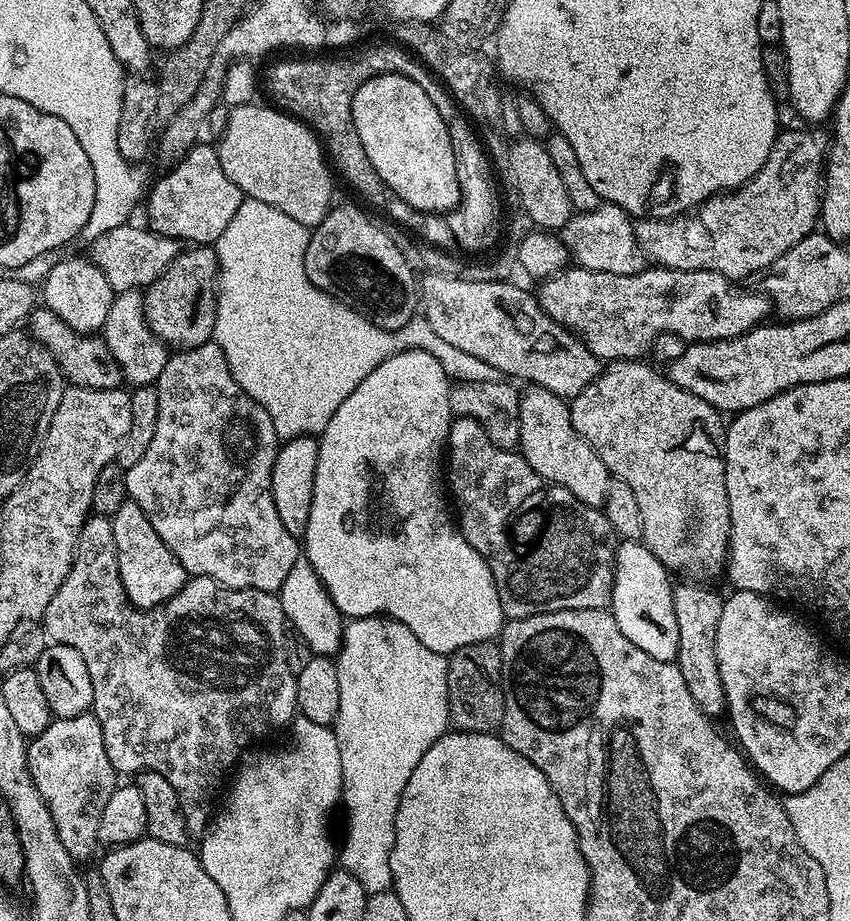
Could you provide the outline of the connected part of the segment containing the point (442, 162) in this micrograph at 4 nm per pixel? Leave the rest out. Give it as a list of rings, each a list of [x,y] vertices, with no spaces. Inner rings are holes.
[[[387,72],[366,81],[356,91],[352,99],[352,117],[358,130],[358,138],[366,150],[366,158],[370,158],[370,166],[410,206],[423,212],[447,214],[460,203],[460,183],[456,173],[456,155],[452,149],[452,139],[448,133],[446,122],[430,102],[430,94],[418,86],[410,78],[400,76],[396,72]]]

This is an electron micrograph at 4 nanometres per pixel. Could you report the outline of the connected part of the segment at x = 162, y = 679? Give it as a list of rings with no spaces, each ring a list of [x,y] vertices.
[[[89,515],[87,522],[82,526],[76,543],[76,553],[70,566],[70,574],[66,574],[66,582],[58,586],[58,594],[50,598],[50,606],[46,606],[42,627],[49,641],[74,646],[74,650],[82,654],[86,662],[86,670],[90,670],[90,682],[94,682],[94,698],[90,711],[102,726],[106,754],[116,767],[117,773],[139,774],[147,770],[162,774],[178,794],[178,802],[182,806],[182,814],[186,818],[189,833],[200,834],[207,829],[214,812],[212,799],[215,798],[220,783],[222,788],[230,769],[251,745],[248,743],[258,739],[259,736],[268,736],[279,728],[287,729],[297,715],[296,674],[291,673],[290,667],[287,666],[286,630],[284,630],[286,621],[279,595],[253,588],[226,588],[223,584],[216,584],[208,576],[192,576],[182,586],[182,590],[178,590],[178,594],[174,594],[174,598],[170,598],[165,604],[147,610],[136,608],[129,602],[126,590],[122,586],[122,578],[118,574],[118,550],[114,550],[114,530],[111,519],[107,516]]]

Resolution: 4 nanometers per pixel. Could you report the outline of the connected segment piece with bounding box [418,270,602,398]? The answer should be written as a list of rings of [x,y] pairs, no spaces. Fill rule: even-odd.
[[[435,270],[419,281],[418,296],[422,301],[422,316],[434,326],[434,334],[441,336],[445,342],[451,342],[463,350],[465,354],[474,354],[474,358],[482,358],[482,362],[494,366],[505,377],[517,376],[520,380],[528,380],[529,385],[545,388],[555,394],[571,398],[577,396],[602,371],[602,361],[575,336],[554,318],[545,312],[539,299],[531,291],[519,289],[502,281],[470,282],[462,281],[454,276],[444,275]]]

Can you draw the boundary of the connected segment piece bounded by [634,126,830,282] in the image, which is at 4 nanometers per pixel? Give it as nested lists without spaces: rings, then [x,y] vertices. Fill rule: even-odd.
[[[797,126],[789,127],[787,130],[781,131],[776,137],[774,146],[768,155],[768,161],[761,166],[758,174],[754,174],[742,185],[742,187],[729,190],[711,196],[710,199],[704,201],[703,204],[692,209],[691,212],[683,213],[679,216],[673,216],[667,220],[653,220],[651,218],[640,218],[635,221],[634,227],[636,230],[636,241],[640,243],[640,248],[644,251],[645,257],[653,265],[661,268],[677,268],[678,270],[710,270],[722,274],[733,282],[744,282],[747,276],[752,276],[755,272],[771,269],[772,263],[777,260],[782,254],[786,254],[786,250],[793,248],[803,236],[808,236],[814,231],[817,231],[818,221],[820,219],[820,198],[822,195],[822,173],[826,167],[826,157],[830,149],[830,136],[827,131],[816,132],[820,130],[809,130],[807,127],[796,128]]]

